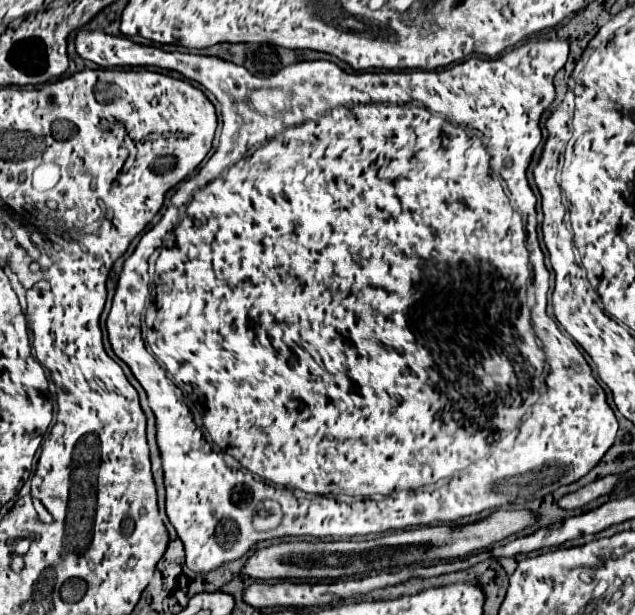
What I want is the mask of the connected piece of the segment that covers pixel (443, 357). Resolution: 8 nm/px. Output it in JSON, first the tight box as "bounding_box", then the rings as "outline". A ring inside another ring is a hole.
{"bounding_box":[74,29,618,573],"outline":[[[80,29],[74,37],[74,45],[76,45],[76,53],[82,57],[82,59],[88,59],[92,63],[96,63],[98,67],[162,67],[162,69],[170,69],[170,71],[178,71],[182,73],[186,79],[192,79],[196,83],[200,83],[202,87],[206,87],[210,93],[214,93],[214,97],[222,103],[222,121],[224,121],[224,127],[222,127],[222,133],[220,133],[220,143],[214,151],[214,155],[206,161],[206,165],[198,171],[198,173],[192,173],[188,179],[184,179],[180,185],[178,185],[178,191],[176,195],[170,199],[170,205],[166,207],[166,213],[162,215],[164,219],[160,219],[150,231],[146,232],[140,239],[133,254],[125,261],[122,271],[119,275],[118,285],[116,285],[116,293],[114,293],[114,299],[112,299],[112,309],[108,313],[108,319],[106,319],[106,329],[108,329],[108,339],[110,339],[110,345],[112,345],[112,351],[116,353],[116,357],[120,357],[132,371],[132,375],[138,379],[138,383],[144,387],[146,391],[146,397],[148,397],[148,405],[156,417],[156,441],[158,441],[158,449],[160,449],[160,459],[162,459],[162,471],[164,471],[164,489],[166,489],[166,513],[168,513],[168,519],[172,523],[172,527],[176,529],[180,541],[184,543],[184,551],[186,551],[186,565],[196,571],[196,573],[208,573],[224,563],[230,563],[230,561],[236,561],[240,559],[242,555],[246,555],[250,551],[252,545],[256,545],[258,541],[268,541],[268,539],[276,539],[276,537],[286,537],[286,535],[310,535],[310,537],[342,537],[342,536],[354,536],[354,535],[366,535],[366,533],[382,533],[382,531],[388,531],[388,529],[406,529],[406,527],[421,527],[430,526],[434,524],[452,524],[454,521],[458,521],[460,517],[468,517],[468,515],[478,515],[486,509],[494,509],[494,507],[502,507],[506,503],[526,503],[526,501],[532,501],[532,499],[542,499],[544,495],[556,491],[558,487],[562,485],[570,485],[574,481],[578,481],[580,477],[584,477],[590,469],[594,469],[598,465],[598,461],[604,457],[604,453],[612,447],[614,439],[618,433],[618,421],[614,411],[610,409],[610,405],[606,403],[606,393],[604,389],[600,387],[600,383],[592,377],[592,371],[590,371],[590,365],[586,363],[584,355],[578,351],[578,347],[574,345],[574,341],[566,335],[566,333],[560,333],[560,329],[556,327],[556,323],[548,317],[546,313],[547,307],[547,293],[548,293],[548,269],[544,263],[544,255],[540,251],[540,245],[538,245],[538,235],[536,235],[536,197],[526,181],[526,169],[530,165],[530,157],[534,155],[534,151],[538,149],[538,145],[542,143],[542,129],[540,129],[540,115],[542,111],[554,101],[554,75],[566,65],[566,59],[568,59],[568,53],[570,53],[570,43],[568,41],[556,41],[556,39],[546,39],[546,41],[528,41],[500,57],[494,57],[494,59],[482,59],[482,57],[470,57],[466,61],[460,61],[456,63],[454,67],[448,67],[448,69],[442,69],[442,71],[427,71],[427,70],[413,70],[407,71],[407,73],[346,73],[342,71],[336,63],[332,61],[300,61],[300,63],[294,63],[290,67],[284,67],[280,73],[268,77],[268,79],[258,79],[254,77],[252,73],[248,73],[244,67],[240,65],[234,65],[230,61],[222,61],[218,57],[206,57],[206,55],[194,55],[194,53],[178,53],[178,51],[164,51],[162,47],[150,47],[150,45],[140,45],[140,43],[134,43],[132,39],[128,37],[112,37],[112,35],[106,35],[104,31],[86,31],[86,29]],[[160,247],[160,253],[158,253],[158,259],[156,259],[156,267],[154,267],[154,277],[151,278],[148,273],[148,259],[150,255],[154,255],[154,251],[158,251]],[[533,273],[533,285],[535,289],[536,305],[531,311],[530,321],[530,309],[528,309],[528,303],[526,303],[526,287],[528,287],[528,281],[532,277]],[[202,275],[206,275],[206,297],[198,297],[198,291],[202,291]],[[150,297],[150,305],[146,307],[146,343],[150,345],[152,355],[148,349],[146,349],[146,343],[142,339],[142,331],[140,331],[140,325],[142,325],[142,312],[145,308],[147,300]],[[538,337],[540,341],[544,343],[544,351],[542,347],[538,345]],[[544,365],[550,365],[550,373],[548,373],[548,379],[546,379],[546,391],[542,393],[542,375],[544,375]],[[184,395],[186,399],[192,401],[192,405],[196,405],[198,409],[204,409],[204,429],[208,431],[208,435],[212,437],[214,443],[206,443],[204,441],[204,435],[200,429],[196,429],[194,421],[192,421],[192,413],[184,401]],[[230,451],[230,457],[234,457],[236,461],[240,461],[240,465],[246,469],[246,471],[238,471],[238,469],[230,469],[226,463],[224,463],[224,455]],[[300,489],[308,495],[314,495],[314,497],[298,497],[294,495],[294,491]],[[334,495],[350,495],[350,497],[364,497],[362,501],[356,501],[356,503],[340,503],[334,499]],[[264,499],[276,499],[280,505],[282,505],[282,521],[280,525],[272,531],[272,533],[258,533],[254,527],[252,527],[252,517],[254,517],[254,507],[256,503],[264,501]]]}

